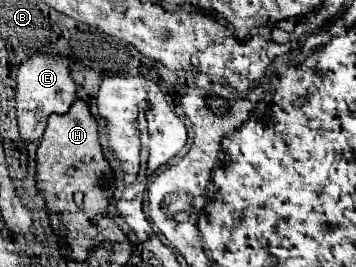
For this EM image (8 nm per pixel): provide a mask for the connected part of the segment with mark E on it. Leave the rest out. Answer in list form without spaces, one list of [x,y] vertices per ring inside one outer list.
[[[34,54],[18,70],[18,88],[16,88],[16,114],[20,136],[26,142],[42,138],[46,120],[50,114],[66,114],[76,100],[76,82],[72,80],[68,60],[52,54]]]

